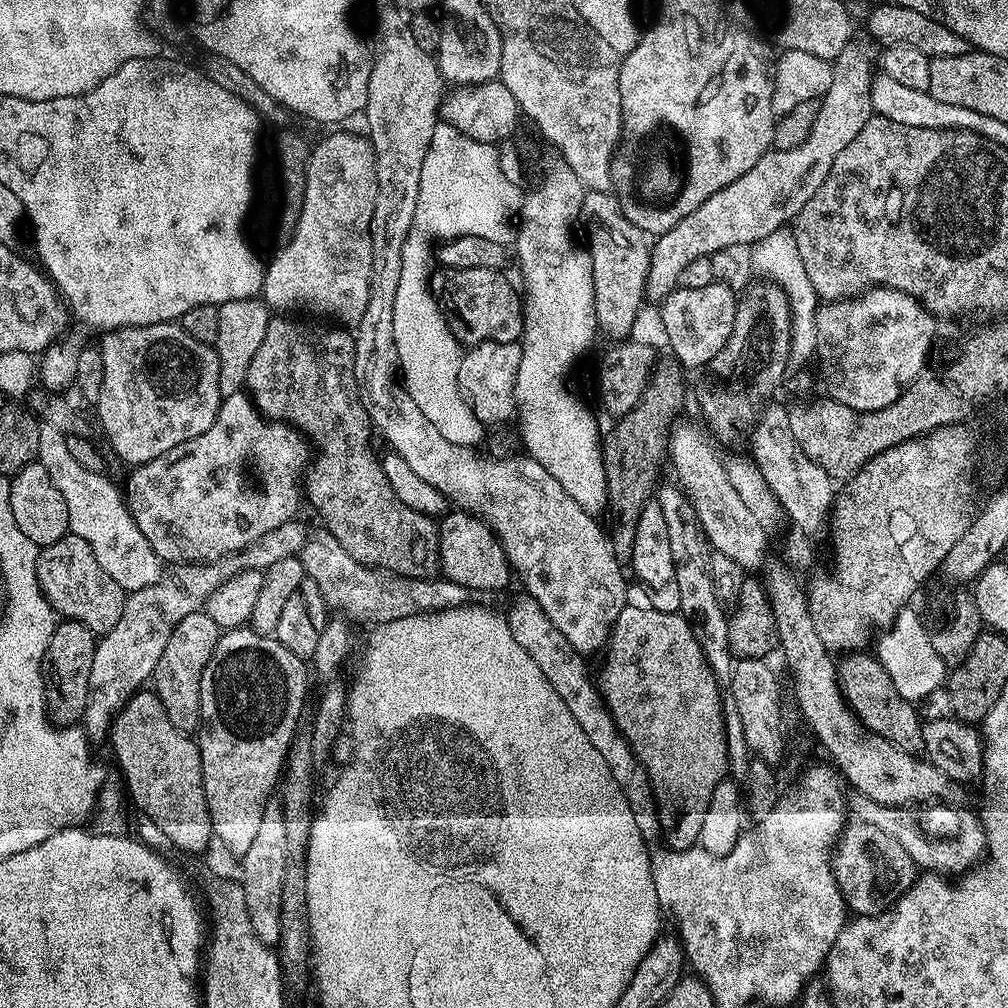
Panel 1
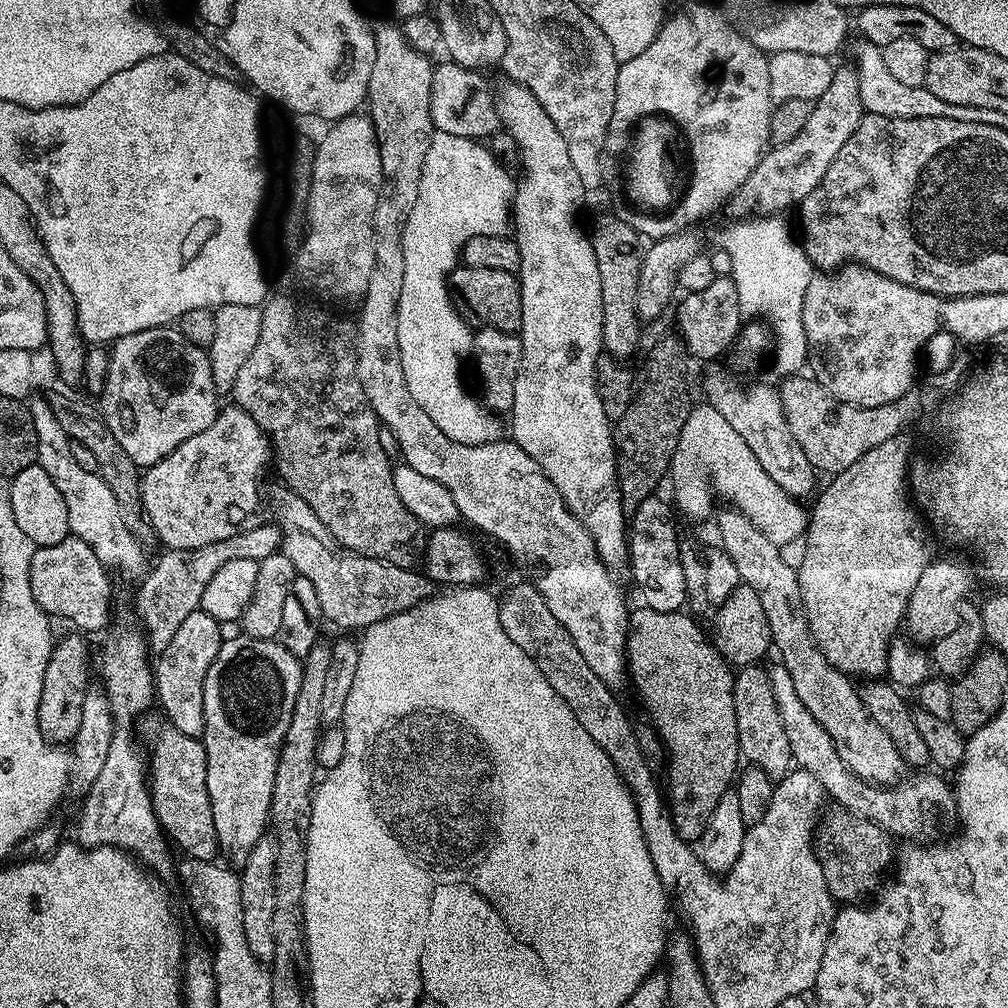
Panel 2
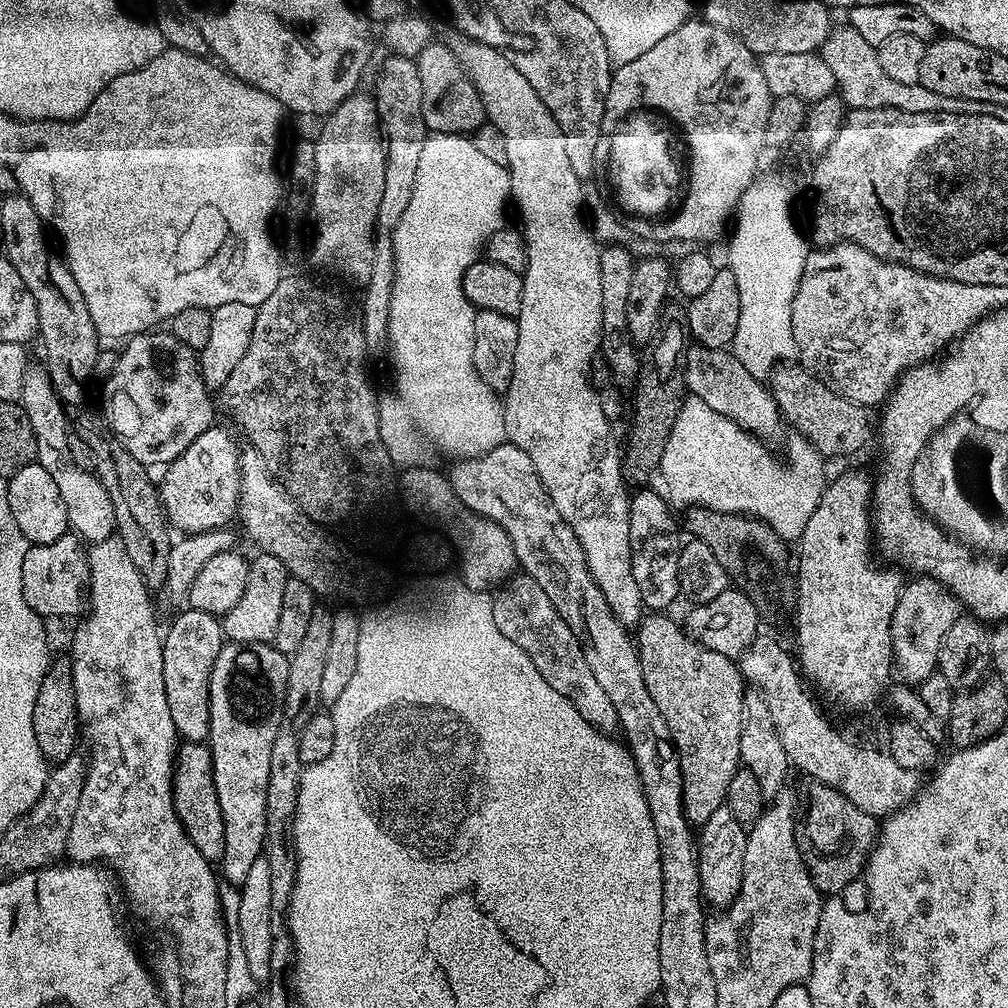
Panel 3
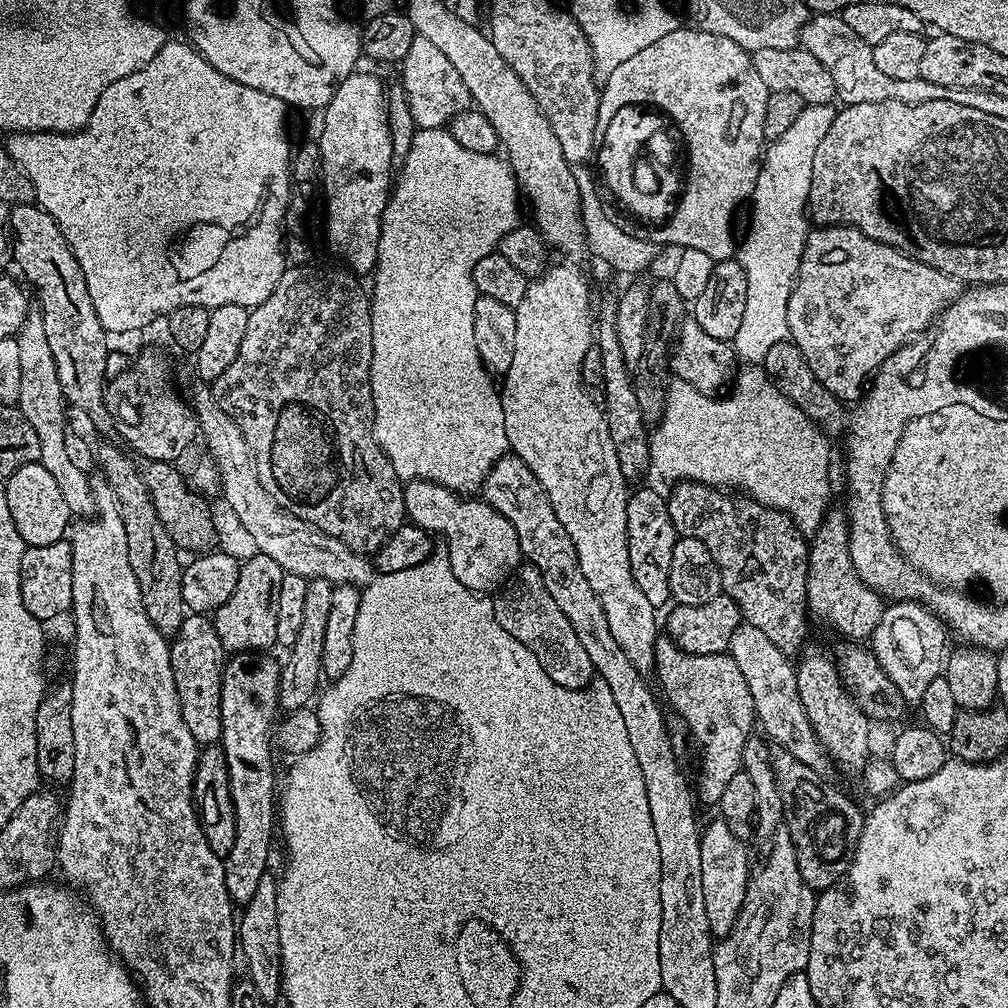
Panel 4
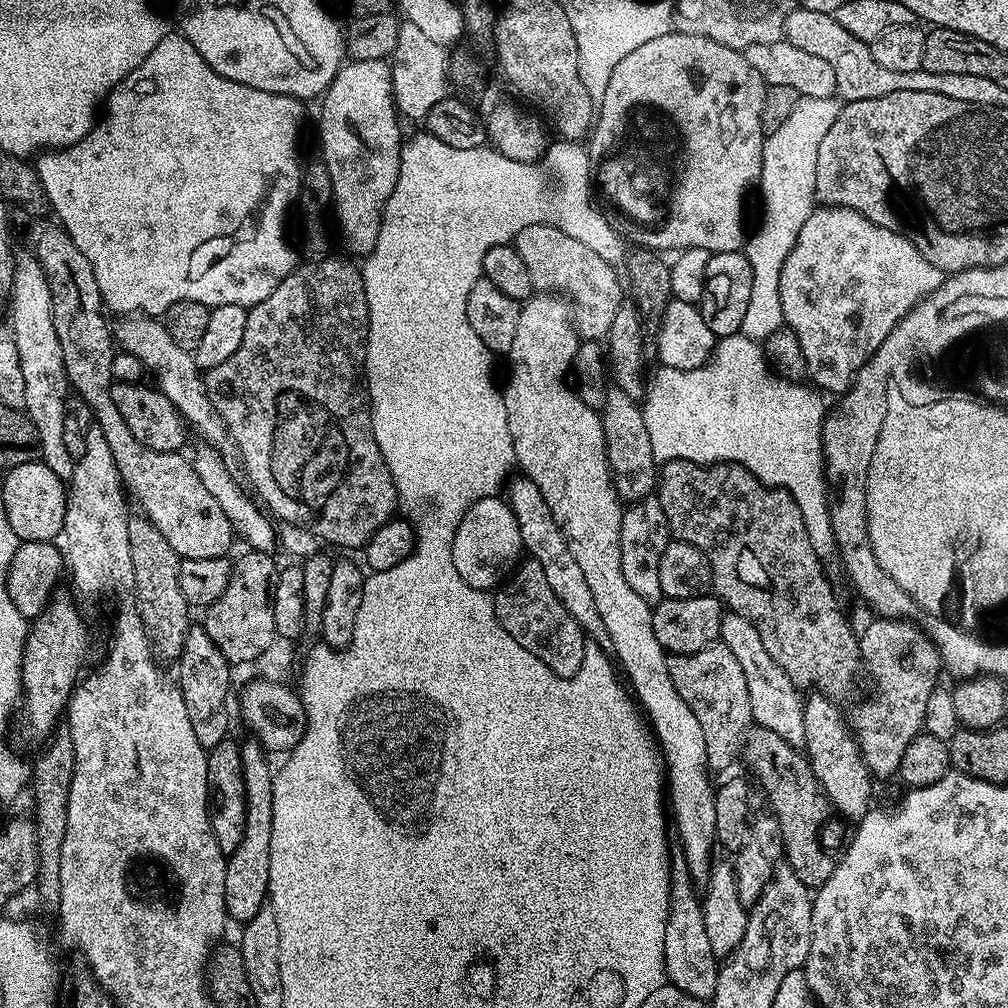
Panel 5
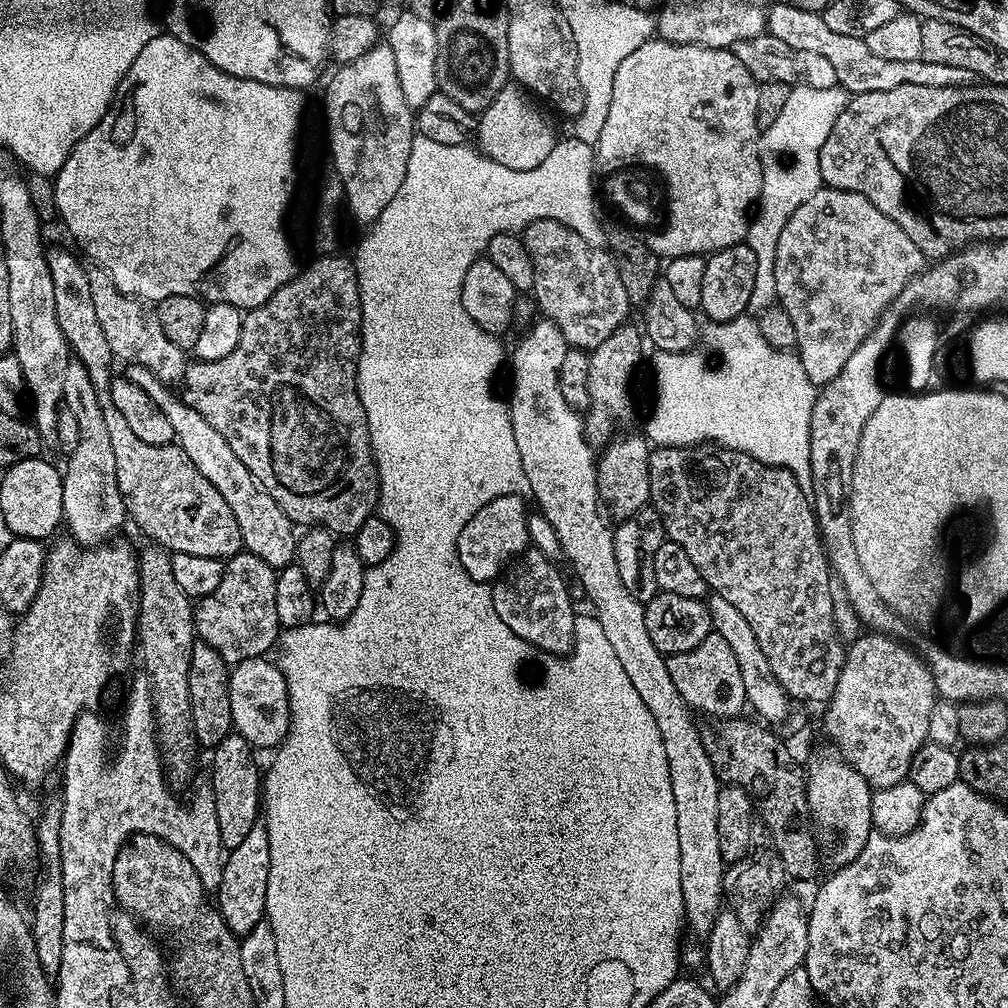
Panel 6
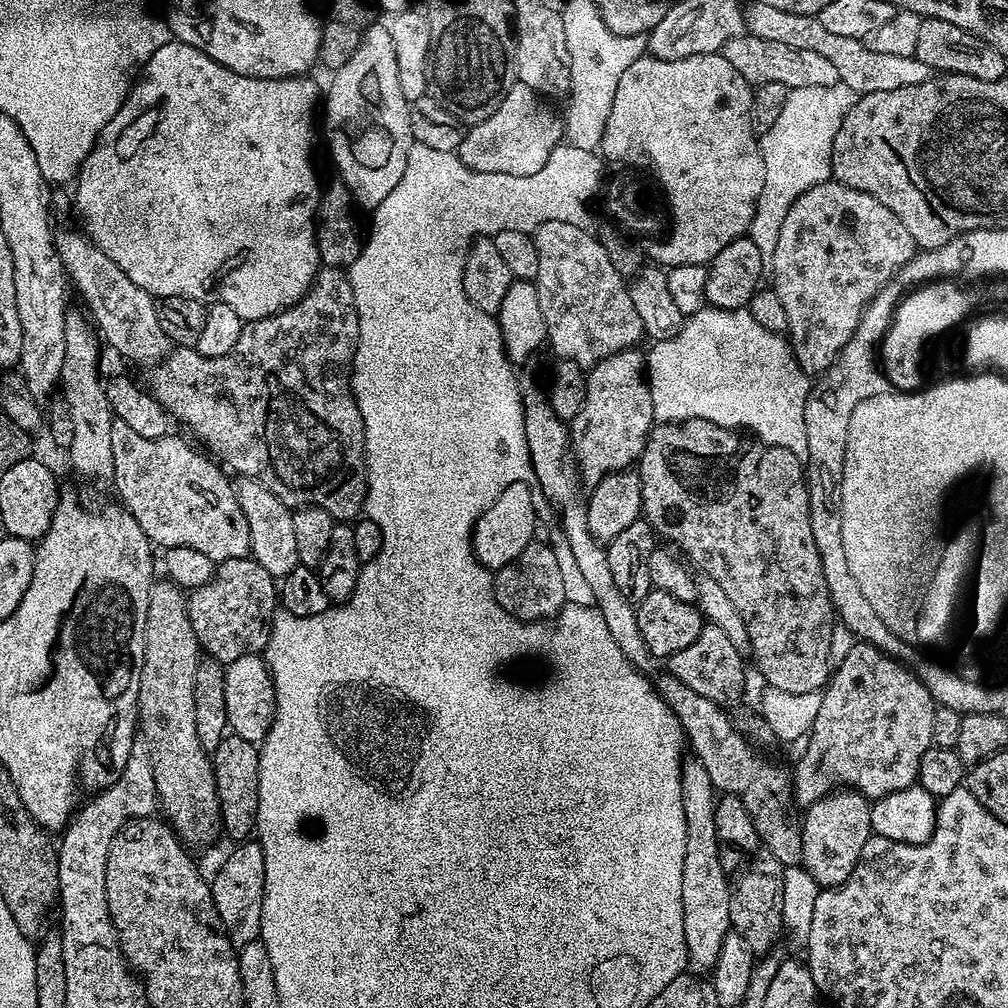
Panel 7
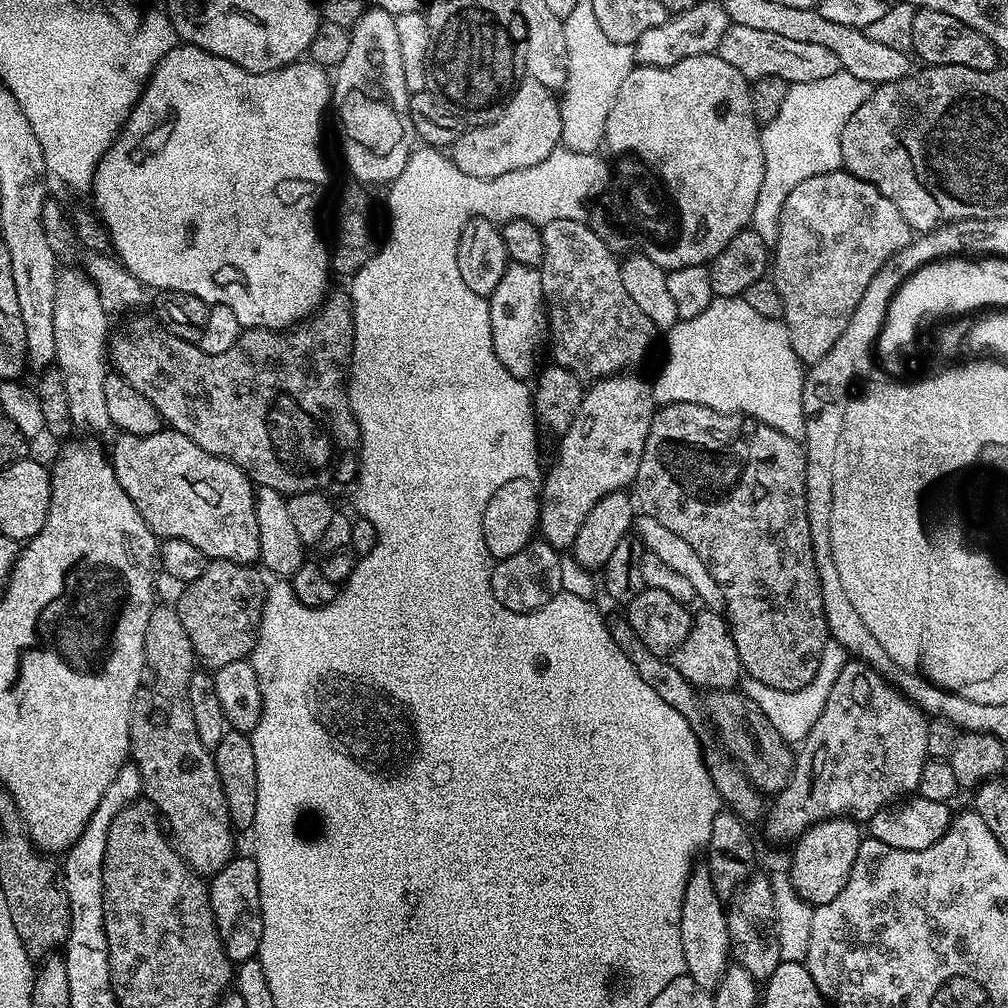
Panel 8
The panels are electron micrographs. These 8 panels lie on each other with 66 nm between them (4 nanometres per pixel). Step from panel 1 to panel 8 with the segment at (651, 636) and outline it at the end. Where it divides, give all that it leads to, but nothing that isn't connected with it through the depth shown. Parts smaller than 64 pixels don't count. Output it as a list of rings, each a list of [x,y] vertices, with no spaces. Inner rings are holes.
[[[700,610],[700,613],[697,611],[692,617],[690,634],[686,634],[684,641],[673,650],[670,659],[678,670],[678,674],[682,674],[682,678],[686,678],[686,682],[690,682],[697,690],[722,691],[735,689],[740,684],[738,682],[740,676],[742,677],[742,669],[738,658],[738,646],[734,646],[732,631],[729,630],[728,621],[721,613],[707,610]]]

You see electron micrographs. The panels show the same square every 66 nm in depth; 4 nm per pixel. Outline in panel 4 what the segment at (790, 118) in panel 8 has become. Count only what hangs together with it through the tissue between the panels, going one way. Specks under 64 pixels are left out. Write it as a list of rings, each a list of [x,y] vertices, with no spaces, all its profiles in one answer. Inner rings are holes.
[[[832,104],[805,106],[802,114],[798,114],[798,119],[786,129],[786,134],[771,141],[763,153],[760,173],[750,197],[752,229],[749,230],[744,245],[741,248],[739,245],[738,248],[738,259],[742,270],[746,272],[746,310],[742,313],[742,326],[738,326],[738,334],[734,341],[737,357],[741,361],[763,362],[774,342],[789,339],[786,306],[790,306],[790,294],[798,274],[804,241],[810,231],[806,209],[810,194],[810,174],[814,174],[814,150],[818,150],[818,142],[826,138],[826,130],[830,130],[830,122],[834,122],[836,114],[837,109]]]

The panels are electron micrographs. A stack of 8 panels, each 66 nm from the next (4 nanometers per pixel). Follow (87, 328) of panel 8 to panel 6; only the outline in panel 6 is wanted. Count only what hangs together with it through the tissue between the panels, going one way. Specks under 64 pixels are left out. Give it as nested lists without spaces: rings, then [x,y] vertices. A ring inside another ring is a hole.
[[[78,362],[69,363],[66,383],[62,385],[64,404],[78,422],[78,446],[63,465],[62,506],[63,523],[68,524],[71,539],[81,546],[100,546],[111,541],[116,531],[126,524],[124,499],[118,490],[118,474],[114,466],[114,450],[106,431],[104,404],[96,391],[98,385],[90,382],[90,373]]]

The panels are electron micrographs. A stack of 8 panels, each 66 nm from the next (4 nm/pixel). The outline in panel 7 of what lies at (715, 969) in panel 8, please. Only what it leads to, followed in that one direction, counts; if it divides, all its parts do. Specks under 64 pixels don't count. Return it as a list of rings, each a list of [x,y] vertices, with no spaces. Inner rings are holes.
[[[695,758],[683,761],[682,774],[682,810],[686,814],[686,858],[682,858],[682,934],[686,934],[688,959],[693,965],[710,970],[718,962],[718,950],[728,937],[732,928],[730,922],[730,876],[724,871],[718,858],[718,842],[714,834],[714,810],[718,793],[713,788],[710,777],[702,762]]]

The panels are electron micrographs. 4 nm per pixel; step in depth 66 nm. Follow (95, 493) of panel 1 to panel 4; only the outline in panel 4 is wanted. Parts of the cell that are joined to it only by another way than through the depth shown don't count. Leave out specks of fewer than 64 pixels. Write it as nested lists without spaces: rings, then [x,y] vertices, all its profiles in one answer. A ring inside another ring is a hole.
[[[29,311],[26,322],[15,335],[18,342],[20,369],[22,369],[22,386],[18,393],[18,406],[22,414],[26,414],[26,422],[34,426],[34,434],[38,434],[40,447],[39,463],[46,466],[46,471],[54,477],[62,499],[72,511],[73,517],[88,518],[93,515],[96,503],[92,497],[92,482],[88,472],[78,470],[66,455],[66,434],[70,424],[64,421],[66,401],[62,394],[62,386],[58,382],[58,366],[54,366],[54,353],[50,350],[50,342],[46,338],[46,326],[42,324],[39,311]]]

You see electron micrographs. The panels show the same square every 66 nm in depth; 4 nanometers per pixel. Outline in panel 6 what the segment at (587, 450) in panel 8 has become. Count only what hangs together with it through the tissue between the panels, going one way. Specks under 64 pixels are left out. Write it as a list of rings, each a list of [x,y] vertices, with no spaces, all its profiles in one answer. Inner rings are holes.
[[[626,322],[602,346],[591,349],[590,352],[590,394],[592,395],[592,405],[588,407],[584,421],[584,435],[588,437],[589,444],[593,446],[604,446],[617,435],[616,424],[624,424],[632,416],[632,375],[636,372],[636,367],[640,364],[640,340],[642,344],[642,332],[636,328],[632,322]]]

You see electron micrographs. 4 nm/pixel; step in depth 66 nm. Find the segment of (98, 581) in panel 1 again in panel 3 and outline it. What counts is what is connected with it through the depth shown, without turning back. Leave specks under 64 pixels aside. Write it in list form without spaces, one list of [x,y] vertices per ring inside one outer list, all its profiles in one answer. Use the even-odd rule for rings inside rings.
[[[75,534],[58,538],[53,544],[31,545],[26,558],[22,558],[22,594],[26,598],[26,606],[42,618],[79,617],[86,608],[87,587],[88,553],[80,537]]]

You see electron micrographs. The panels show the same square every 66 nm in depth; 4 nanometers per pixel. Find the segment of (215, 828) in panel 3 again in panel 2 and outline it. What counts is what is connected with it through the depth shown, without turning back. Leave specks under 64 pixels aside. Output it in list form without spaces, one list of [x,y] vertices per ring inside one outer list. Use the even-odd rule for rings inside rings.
[[[149,710],[139,717],[140,734],[148,743],[146,760],[146,779],[148,793],[152,796],[152,809],[160,822],[164,835],[173,845],[184,851],[185,857],[193,860],[217,859],[220,843],[214,830],[214,810],[210,810],[210,794],[206,790],[206,750],[203,739],[182,734],[182,730],[174,730],[174,726],[162,719],[161,713]]]

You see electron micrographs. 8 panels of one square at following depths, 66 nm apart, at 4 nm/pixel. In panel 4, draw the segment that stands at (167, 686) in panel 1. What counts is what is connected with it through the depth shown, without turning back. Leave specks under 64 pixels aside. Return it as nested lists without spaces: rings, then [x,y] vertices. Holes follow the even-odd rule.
[[[185,615],[182,626],[171,637],[170,647],[170,662],[182,722],[186,722],[190,734],[194,734],[197,745],[219,744],[222,734],[222,674],[226,653],[218,638],[218,630],[207,615]]]

